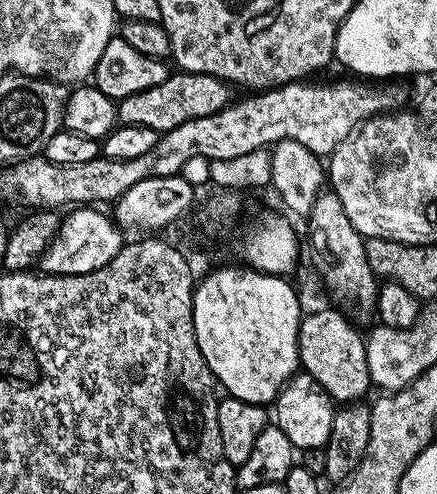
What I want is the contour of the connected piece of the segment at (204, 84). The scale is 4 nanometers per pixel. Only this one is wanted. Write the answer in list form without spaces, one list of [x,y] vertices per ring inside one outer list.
[[[171,72],[164,83],[156,87],[148,87],[148,91],[140,91],[136,95],[128,95],[117,102],[118,119],[123,125],[136,127],[152,127],[159,133],[172,131],[172,127],[180,127],[180,123],[188,123],[188,119],[204,119],[204,115],[216,115],[232,100],[231,86],[219,77],[203,73]]]

